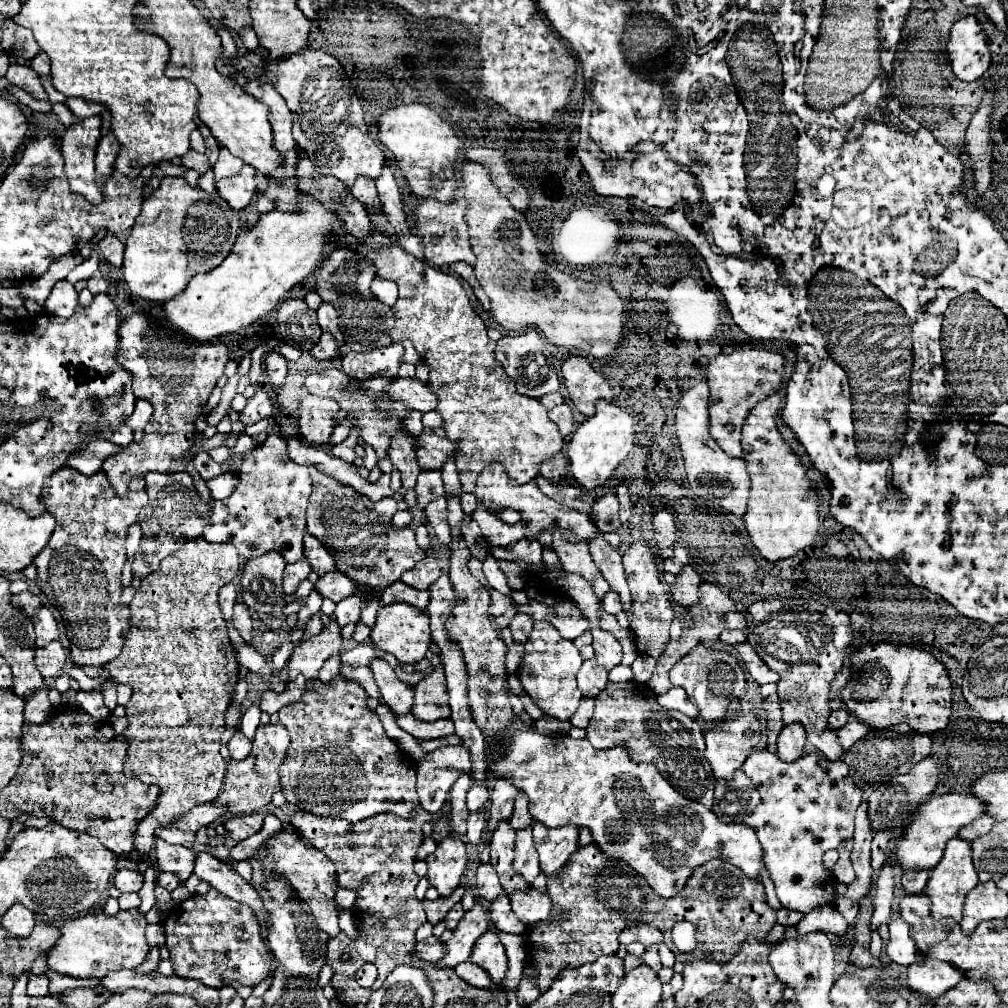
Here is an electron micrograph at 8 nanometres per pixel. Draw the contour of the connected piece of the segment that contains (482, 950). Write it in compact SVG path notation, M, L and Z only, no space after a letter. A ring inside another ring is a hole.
M485 932L485 936L477 940L471 962L485 968L495 984L501 984L507 976L507 954L505 948L495 940L495 936L495 932Z

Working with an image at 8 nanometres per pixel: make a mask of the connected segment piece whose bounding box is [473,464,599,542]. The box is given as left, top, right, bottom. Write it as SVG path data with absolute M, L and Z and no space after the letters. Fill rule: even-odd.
M491 464L489 468L485 468L485 470L479 474L479 478L477 478L477 488L475 488L473 494L475 494L477 500L483 502L489 510L491 510L493 506L507 506L507 508L519 510L519 512L521 512L521 518L529 522L529 532L527 532L527 536L525 536L527 540L537 538L537 534L539 534L541 530L553 530L553 526L565 528L565 530L569 530L571 538L575 538L575 540L585 540L585 542L589 542L589 540L593 538L593 534L599 532L599 530L595 528L593 520L591 520L587 514L581 514L581 512L577 512L577 510L569 510L569 508L561 506L561 504L555 502L553 498L545 496L535 482L529 482L529 484L523 484L523 486L521 486L521 484L513 484L513 482L507 478L507 474L505 474L505 470L501 468L501 464Z

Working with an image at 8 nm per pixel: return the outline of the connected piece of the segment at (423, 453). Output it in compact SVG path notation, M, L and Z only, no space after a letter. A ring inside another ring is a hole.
M425 428L421 438L421 448L415 448L417 462L425 470L441 470L443 464L457 454L457 442L445 436L443 428Z

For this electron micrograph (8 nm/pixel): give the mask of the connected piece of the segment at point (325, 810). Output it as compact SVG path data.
M337 676L325 684L307 680L299 702L281 708L279 722L289 730L289 760L281 764L281 792L297 808L359 822L369 816L391 812L411 818L419 808L415 790L415 764L405 762L397 744L385 736L379 716L367 706L367 692L351 678Z

